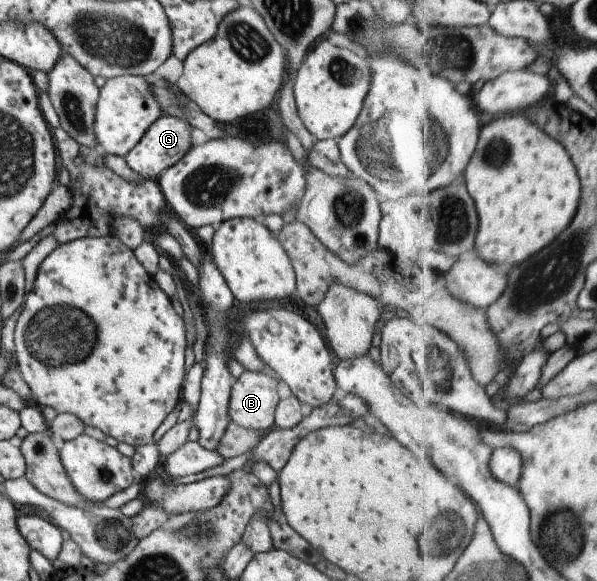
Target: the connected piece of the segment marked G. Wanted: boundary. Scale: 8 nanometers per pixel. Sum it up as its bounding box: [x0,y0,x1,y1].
[124,116,192,179]

